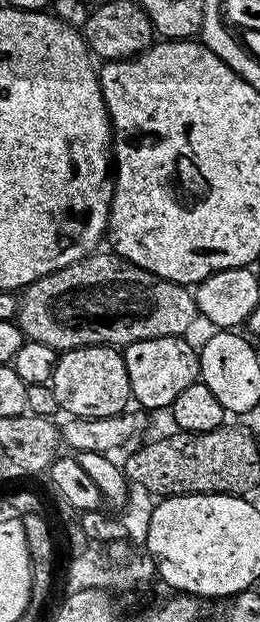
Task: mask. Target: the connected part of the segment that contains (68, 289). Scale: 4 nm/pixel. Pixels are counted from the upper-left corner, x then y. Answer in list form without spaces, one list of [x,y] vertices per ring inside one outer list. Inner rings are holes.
[[[96,252],[94,254],[89,254],[86,258],[77,260],[73,264],[69,264],[57,272],[49,272],[45,276],[38,278],[36,282],[30,282],[30,284],[26,286],[19,298],[19,313],[17,315],[17,325],[19,329],[23,331],[24,339],[48,345],[49,348],[56,352],[62,352],[64,350],[72,350],[73,348],[81,348],[82,346],[114,346],[116,348],[125,348],[137,340],[178,338],[188,333],[186,330],[194,324],[195,318],[197,319],[197,307],[195,304],[195,295],[186,285],[158,278],[157,275],[153,272],[149,272],[145,268],[137,268],[137,264],[125,260],[120,254],[114,252],[106,253],[107,254]]]

